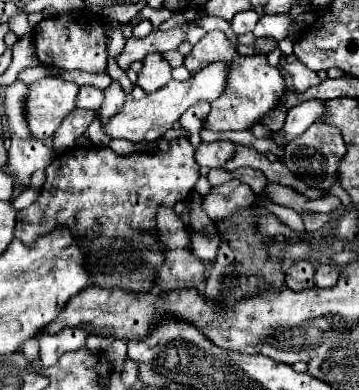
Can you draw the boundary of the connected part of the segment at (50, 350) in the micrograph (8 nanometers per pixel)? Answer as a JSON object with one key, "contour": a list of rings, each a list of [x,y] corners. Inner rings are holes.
{"contour":[[[67,328],[67,330],[61,330],[57,334],[43,334],[43,336],[39,336],[43,366],[49,368],[65,352],[71,352],[71,350],[77,350],[79,346],[83,346],[87,336],[89,334],[85,330],[79,330],[79,328]]]}

